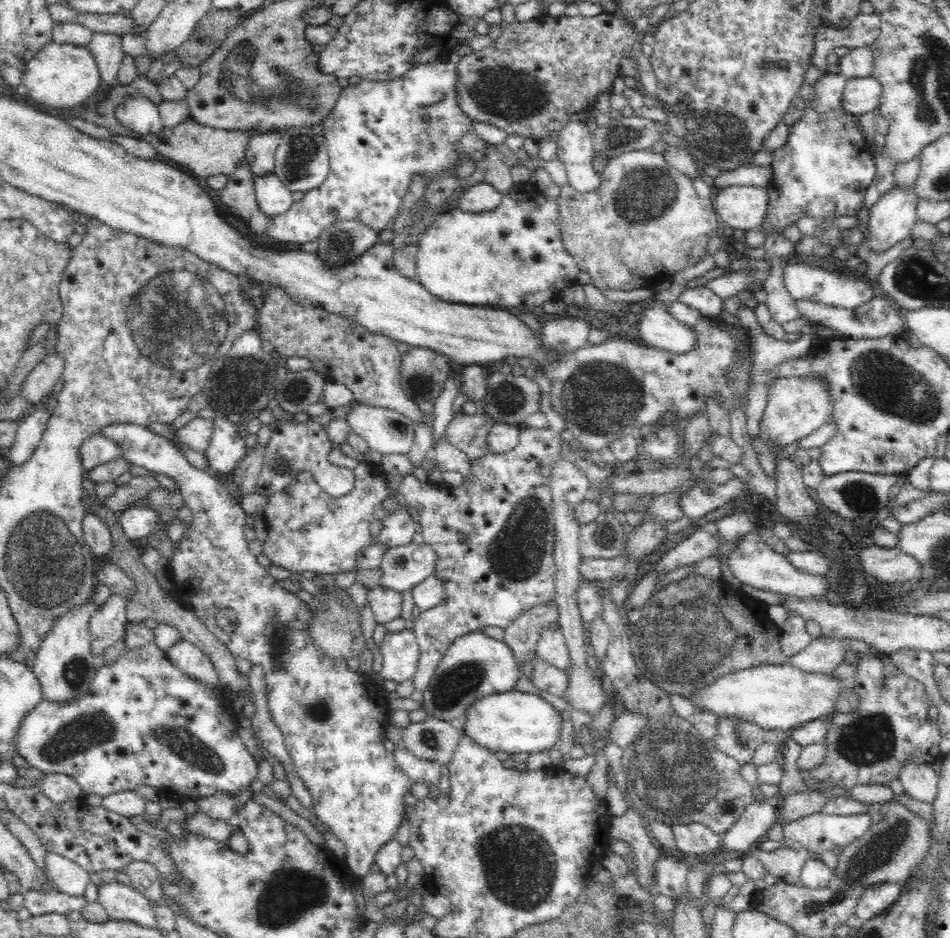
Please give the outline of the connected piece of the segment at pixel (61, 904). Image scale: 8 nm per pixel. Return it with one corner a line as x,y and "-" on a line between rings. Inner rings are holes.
21,888
23,906
32,916
41,916
45,913
68,914
68,912
82,911
87,905
85,897
73,897
58,890
49,893
31,891

